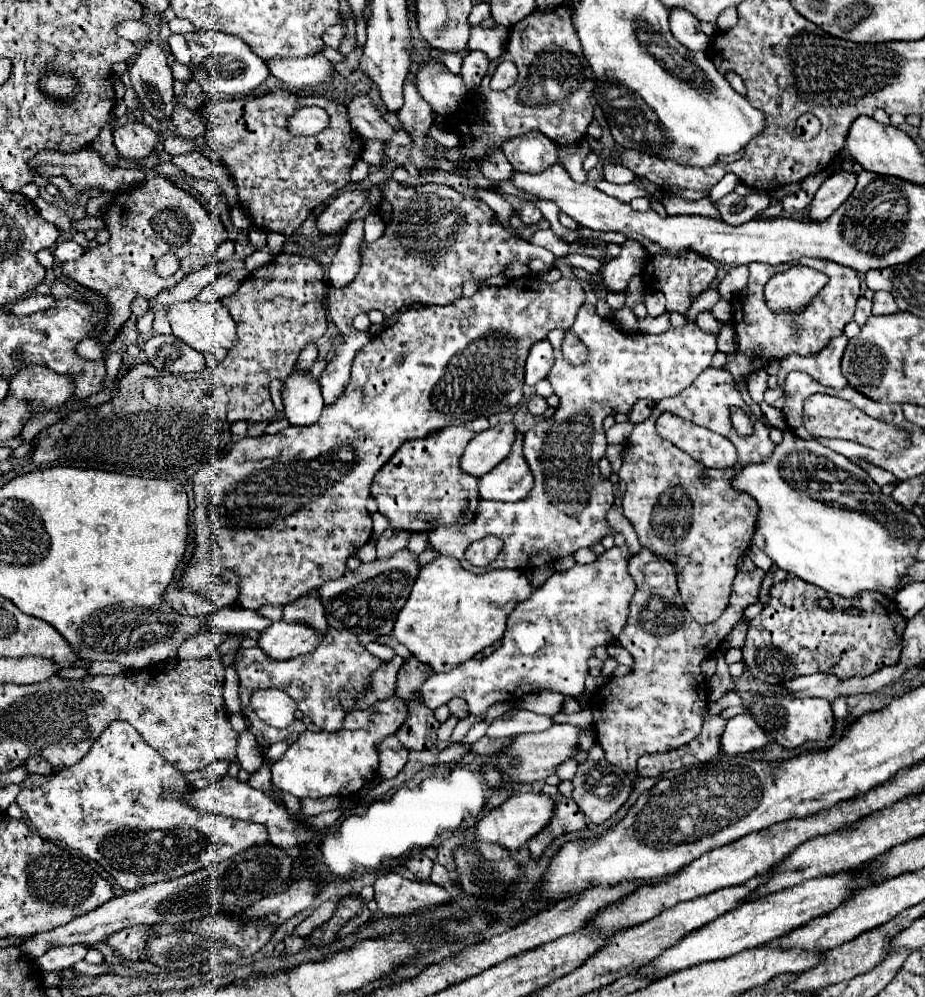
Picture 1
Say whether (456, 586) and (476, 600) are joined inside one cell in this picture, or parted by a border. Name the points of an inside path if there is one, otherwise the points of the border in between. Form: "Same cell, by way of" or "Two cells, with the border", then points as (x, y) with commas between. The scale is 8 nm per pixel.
Same cell, by way of (468, 590)

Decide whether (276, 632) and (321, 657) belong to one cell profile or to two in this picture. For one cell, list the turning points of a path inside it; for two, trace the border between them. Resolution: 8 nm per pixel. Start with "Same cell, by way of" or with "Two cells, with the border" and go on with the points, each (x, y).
Two cells, with the border (258, 646), (271, 659), (284, 661), (312, 653), (325, 638), (325, 633)

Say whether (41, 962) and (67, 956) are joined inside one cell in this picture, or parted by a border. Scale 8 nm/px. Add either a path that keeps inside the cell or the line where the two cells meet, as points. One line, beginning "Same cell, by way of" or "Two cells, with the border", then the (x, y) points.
Same cell, by way of (55, 966)

